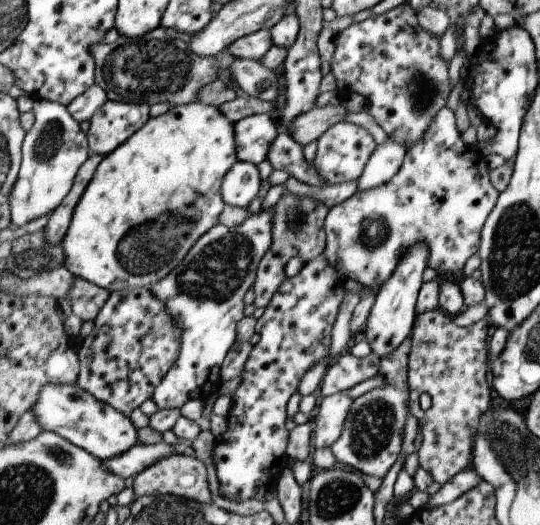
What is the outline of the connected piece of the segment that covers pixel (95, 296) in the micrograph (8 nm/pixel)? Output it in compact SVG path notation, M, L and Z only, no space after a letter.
M76 277L67 292L67 297L69 297L69 302L71 302L71 312L78 316L82 322L93 320L103 303L107 300L108 293L107 289Z

